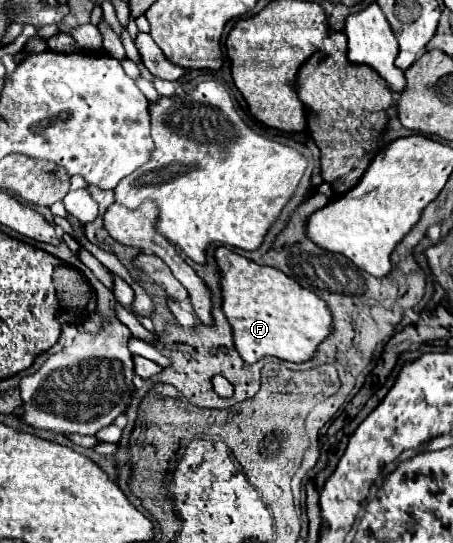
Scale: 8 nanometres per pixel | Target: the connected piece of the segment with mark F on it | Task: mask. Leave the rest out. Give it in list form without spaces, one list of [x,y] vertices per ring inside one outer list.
[[[225,246],[215,248],[215,262],[219,268],[223,314],[231,324],[235,350],[245,364],[265,356],[305,362],[315,354],[317,344],[331,332],[331,314],[315,292],[301,288],[283,272],[255,264]]]

